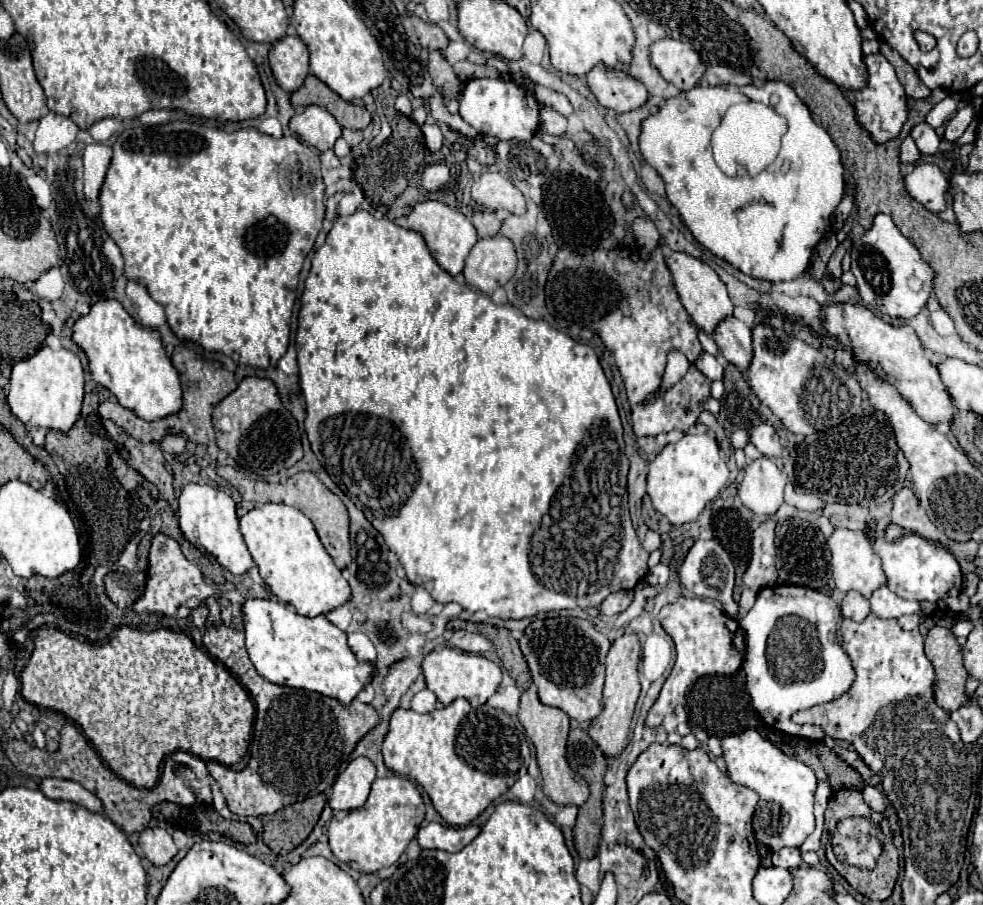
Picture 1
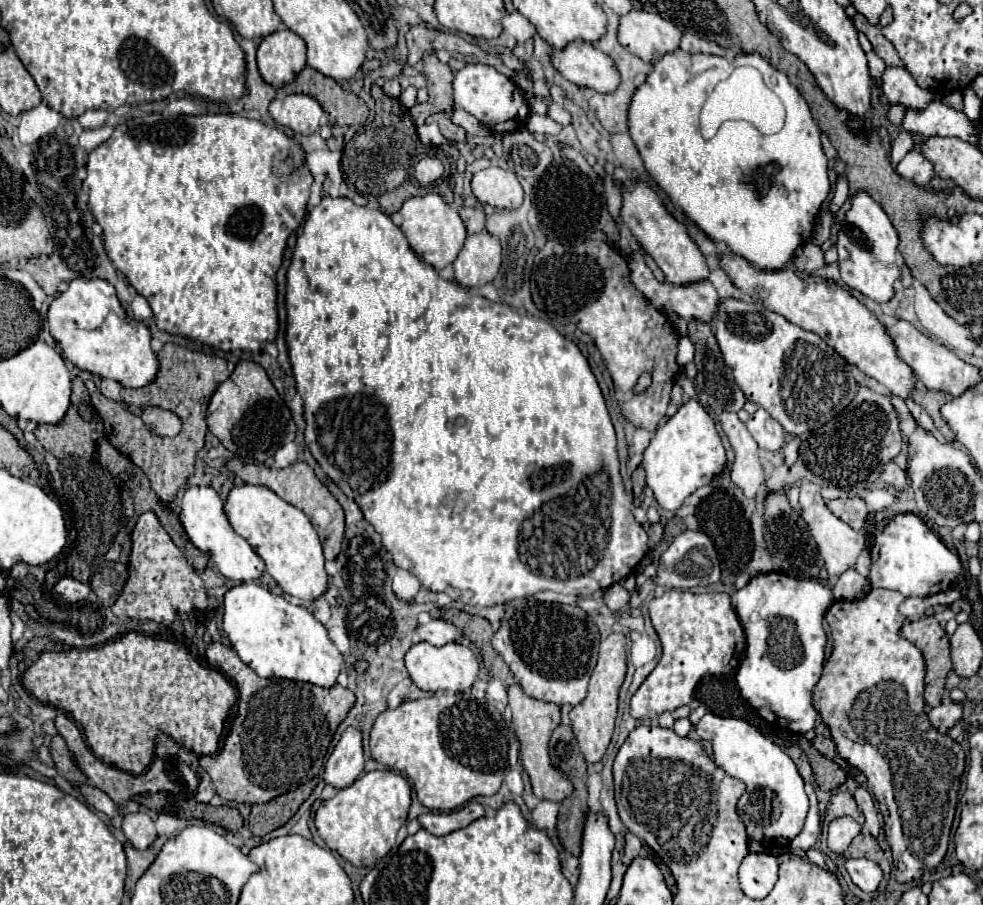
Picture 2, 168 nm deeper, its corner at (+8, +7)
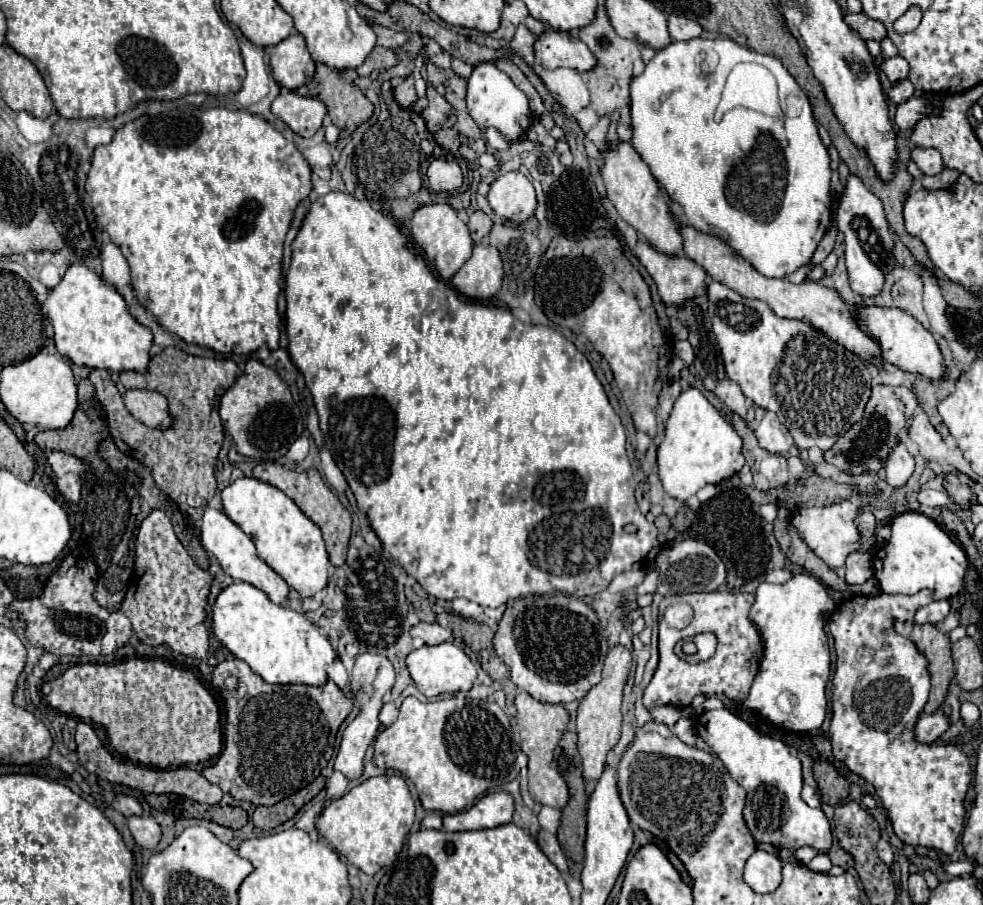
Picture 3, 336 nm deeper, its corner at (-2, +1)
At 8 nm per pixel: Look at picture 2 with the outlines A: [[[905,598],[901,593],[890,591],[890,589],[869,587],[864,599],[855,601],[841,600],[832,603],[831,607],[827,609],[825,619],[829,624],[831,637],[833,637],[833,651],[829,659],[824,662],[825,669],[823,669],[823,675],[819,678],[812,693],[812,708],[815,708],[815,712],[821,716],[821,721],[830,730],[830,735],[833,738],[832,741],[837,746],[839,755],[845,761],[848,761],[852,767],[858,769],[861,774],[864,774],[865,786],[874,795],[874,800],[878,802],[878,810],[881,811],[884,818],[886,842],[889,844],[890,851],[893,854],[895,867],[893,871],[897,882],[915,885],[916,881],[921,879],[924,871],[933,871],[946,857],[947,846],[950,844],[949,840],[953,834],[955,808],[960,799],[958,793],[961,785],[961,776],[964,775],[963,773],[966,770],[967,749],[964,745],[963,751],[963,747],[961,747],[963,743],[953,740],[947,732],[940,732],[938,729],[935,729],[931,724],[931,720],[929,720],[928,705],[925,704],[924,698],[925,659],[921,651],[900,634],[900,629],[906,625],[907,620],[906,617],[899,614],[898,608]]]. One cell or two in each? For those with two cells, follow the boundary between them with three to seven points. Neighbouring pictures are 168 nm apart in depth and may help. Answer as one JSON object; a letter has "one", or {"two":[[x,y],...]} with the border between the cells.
{"A":"one"}

